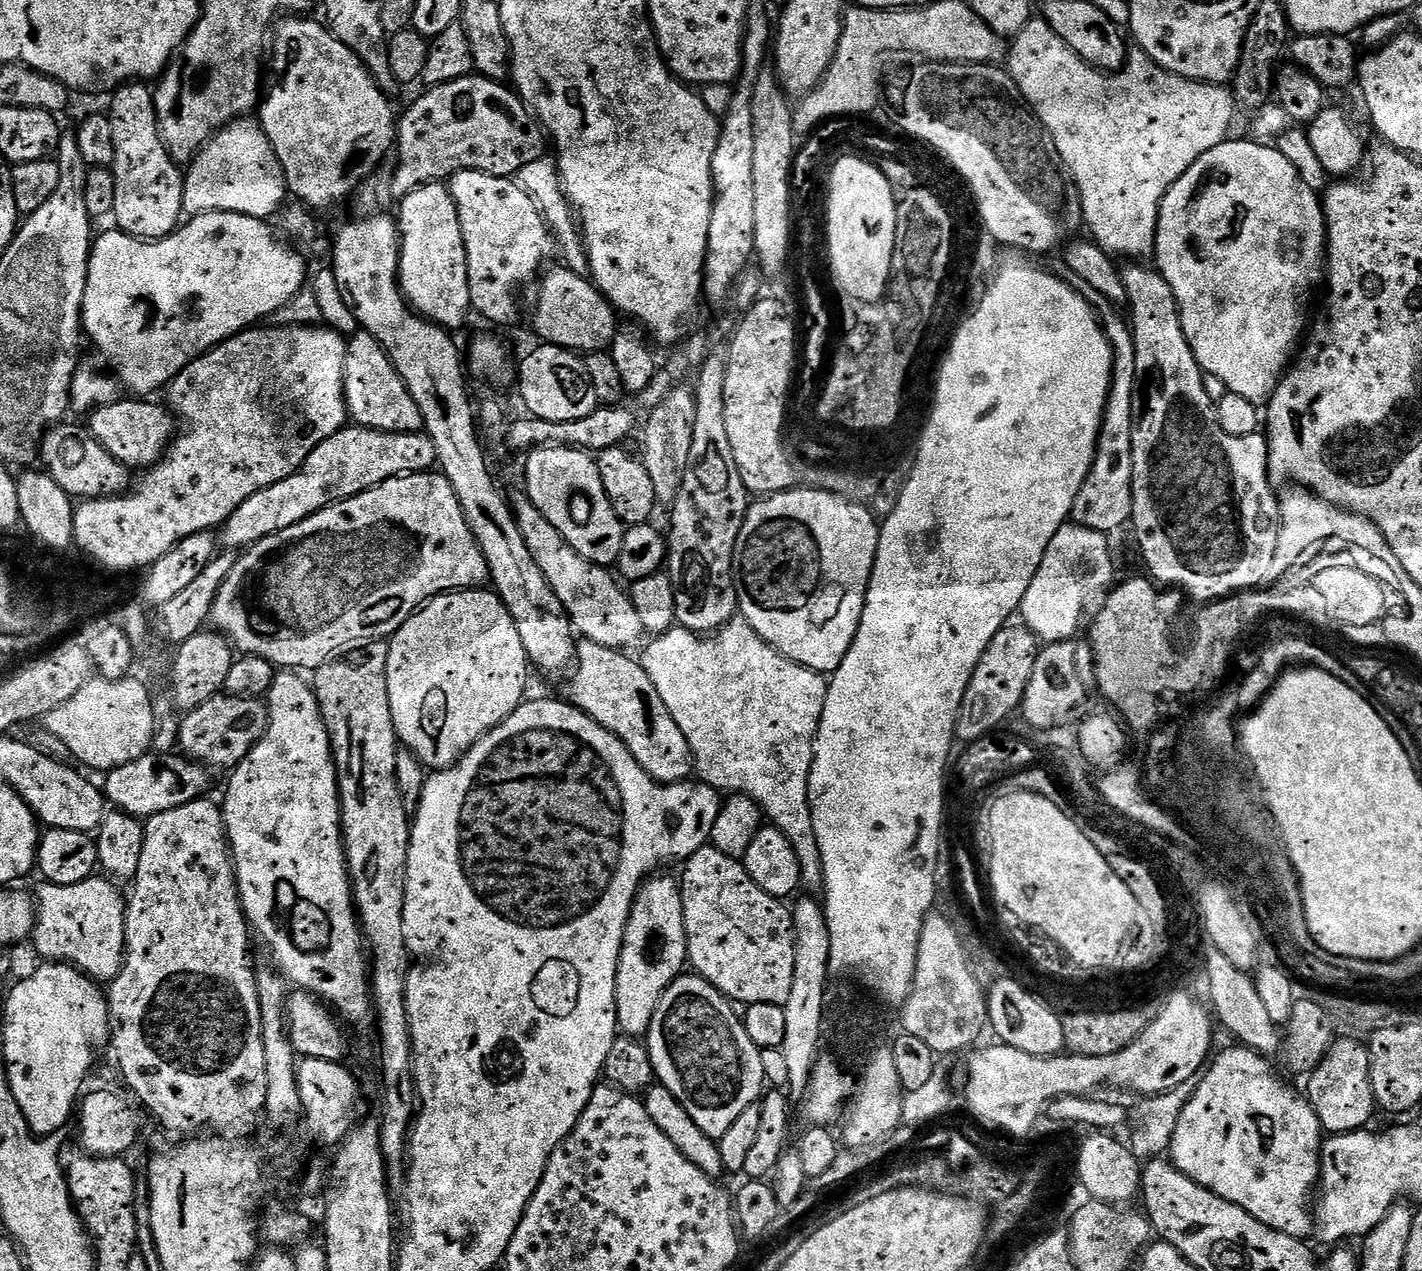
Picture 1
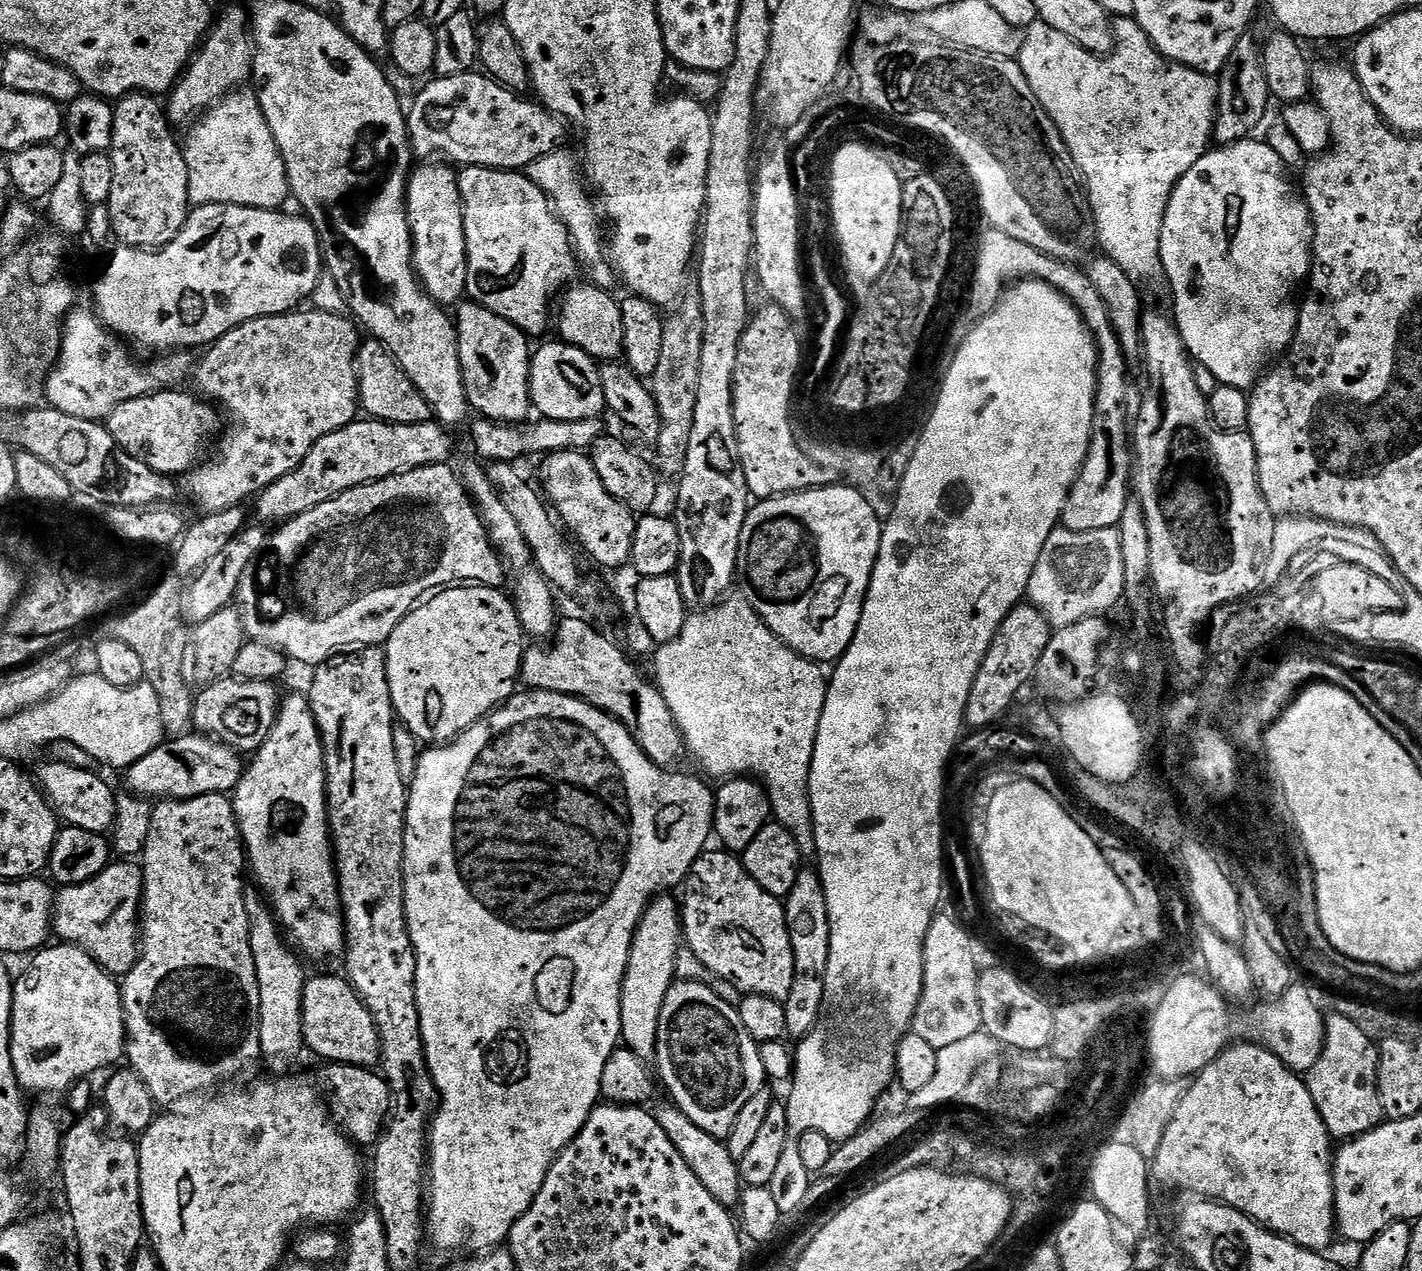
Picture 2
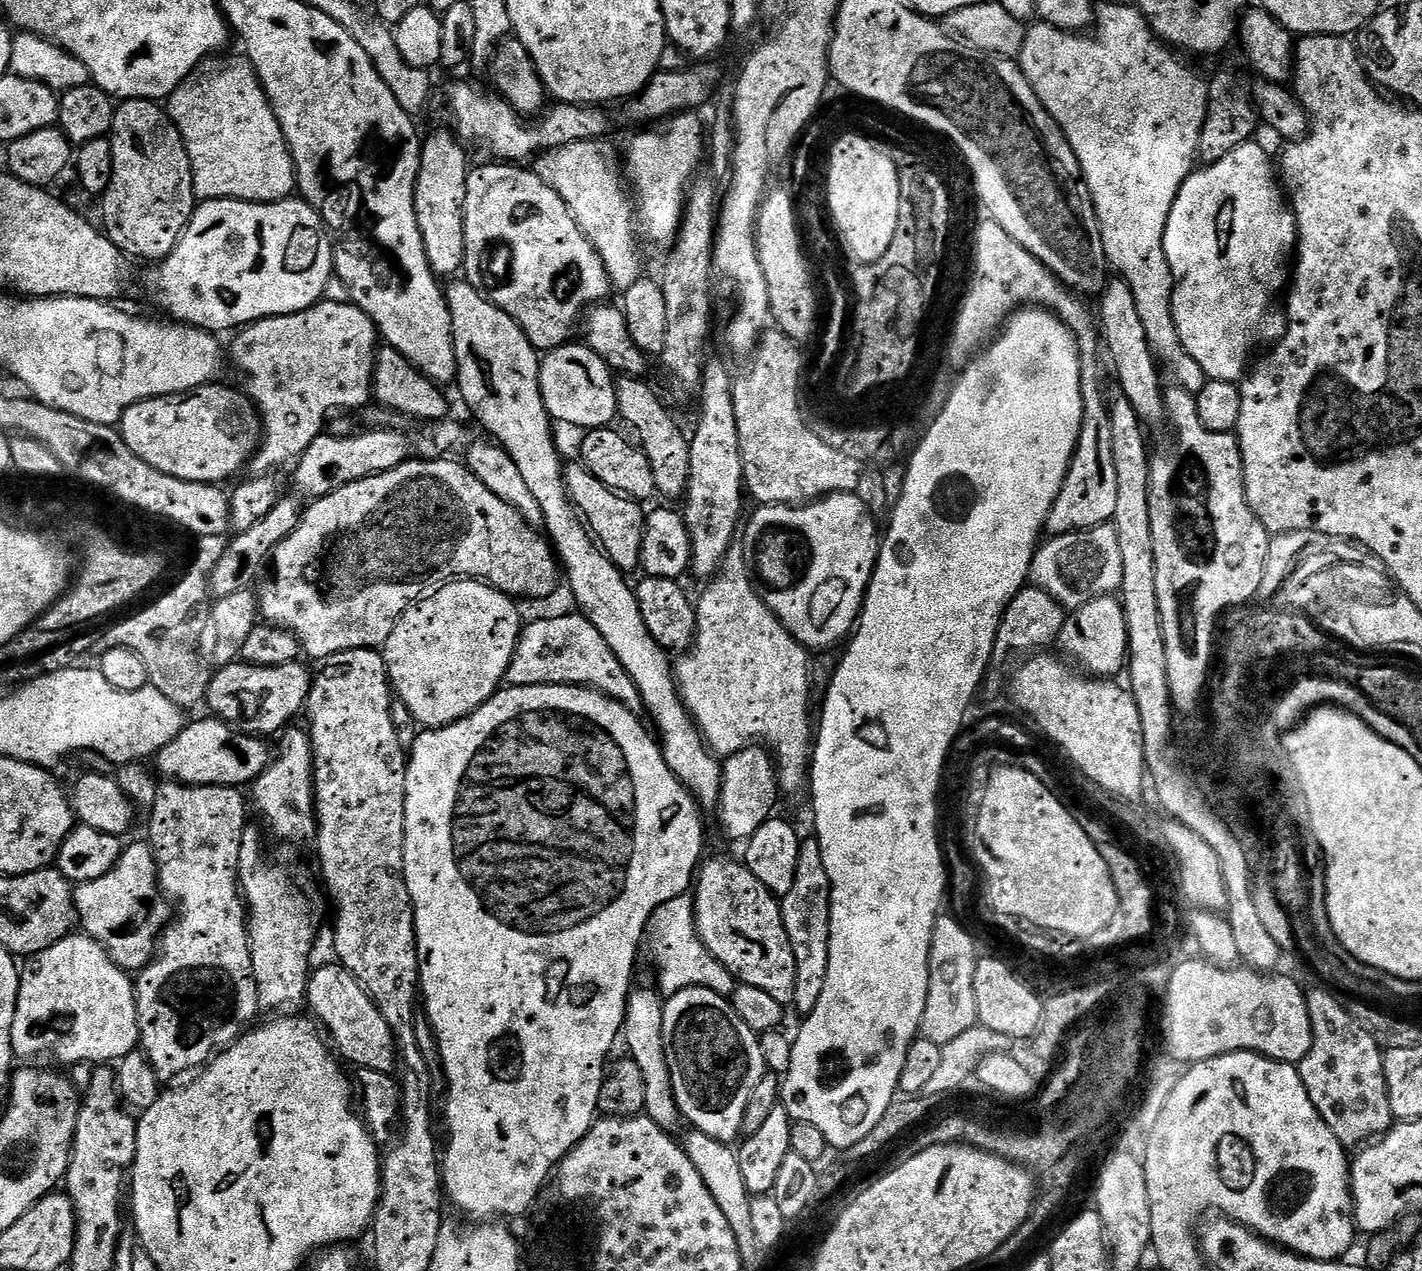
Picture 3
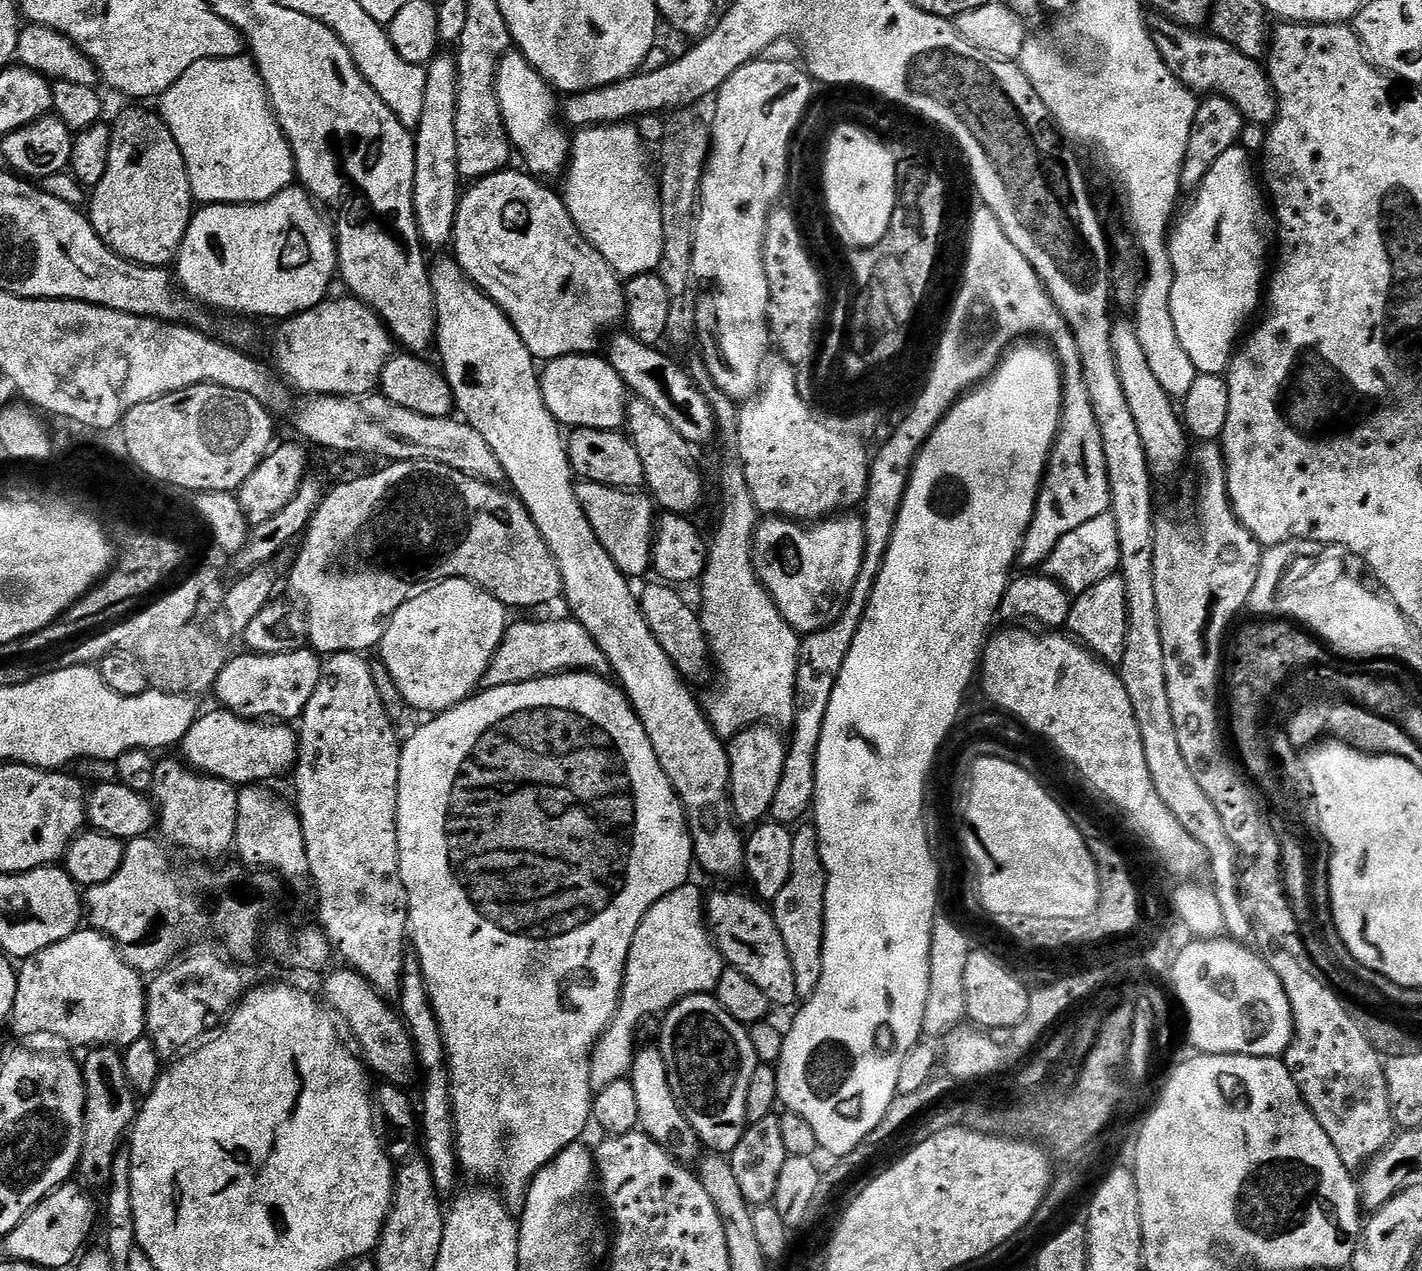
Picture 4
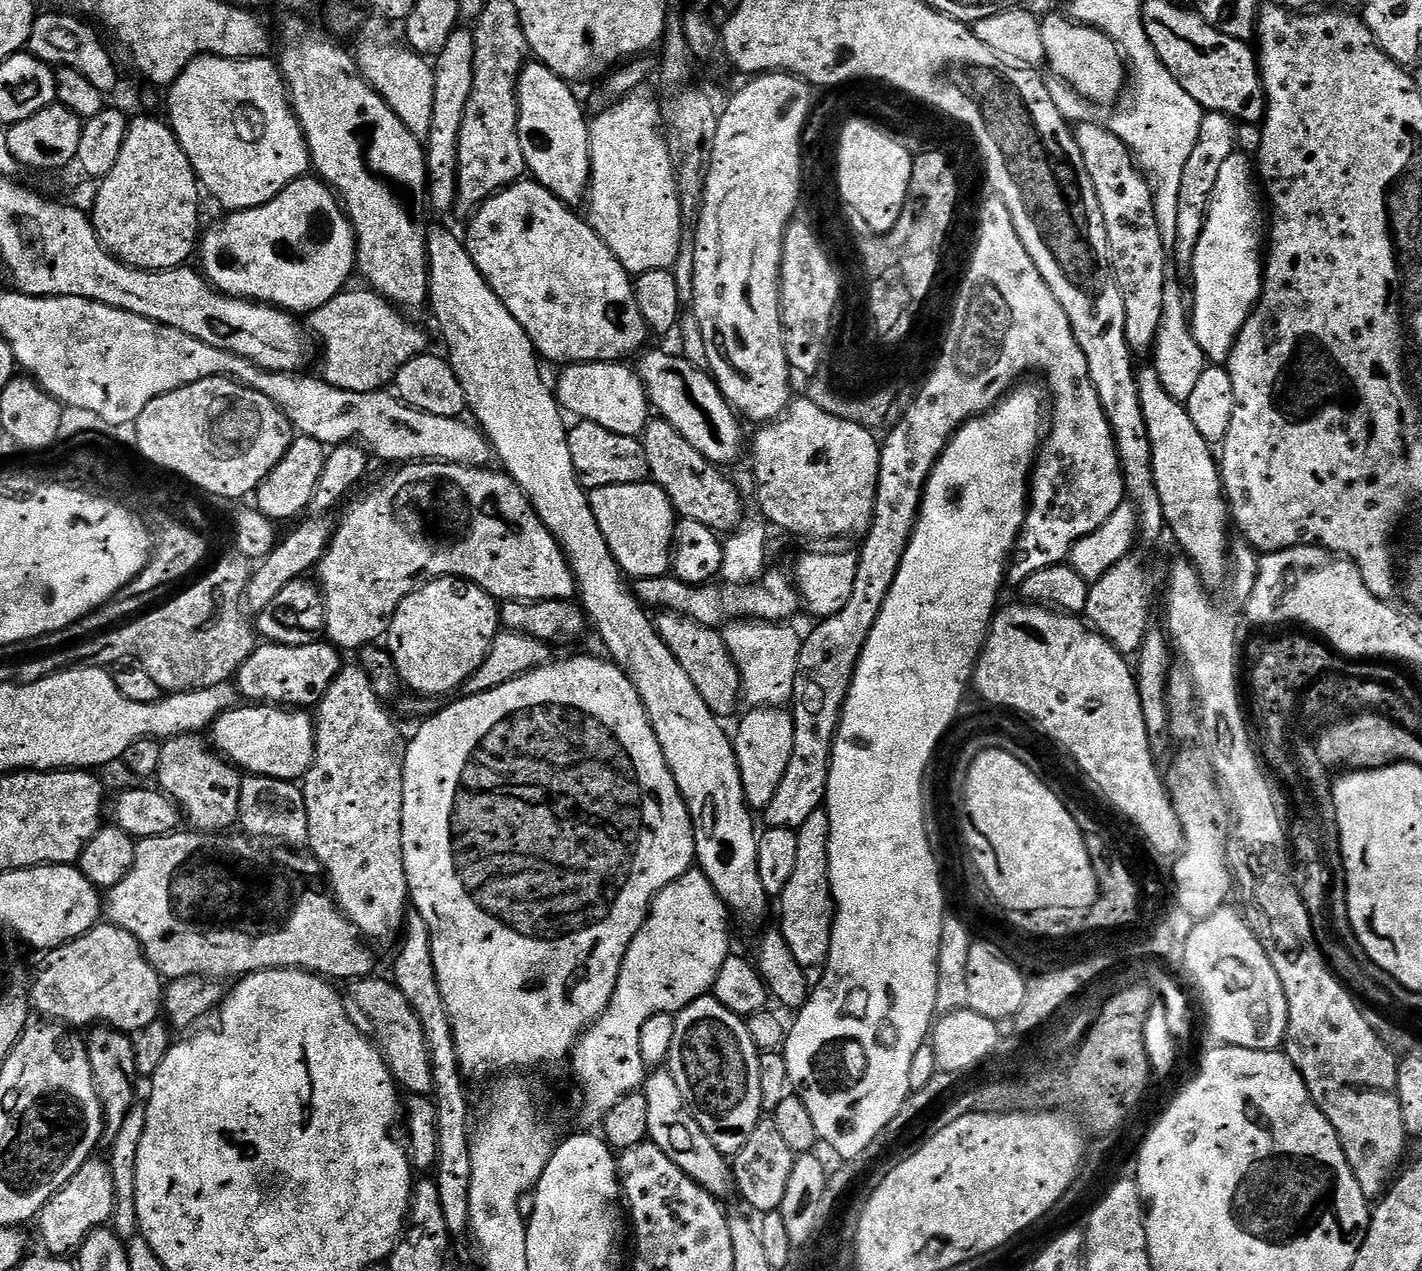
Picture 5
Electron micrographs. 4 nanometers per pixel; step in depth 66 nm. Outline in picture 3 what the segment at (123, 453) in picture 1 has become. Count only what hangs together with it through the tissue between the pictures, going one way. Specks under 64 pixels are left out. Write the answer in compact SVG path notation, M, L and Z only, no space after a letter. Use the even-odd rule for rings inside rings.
M220 382L193 388L187 395L138 402L124 411L118 431L138 458L163 474L188 483L217 486L246 468L262 439L256 405L243 391L223 388Z

